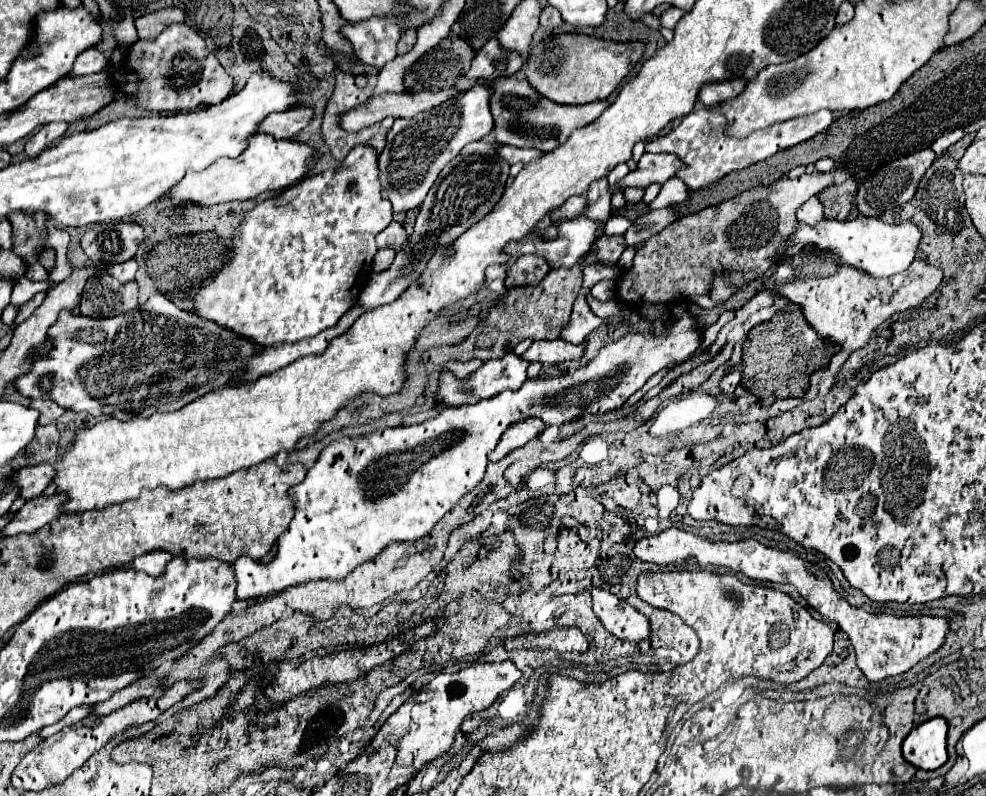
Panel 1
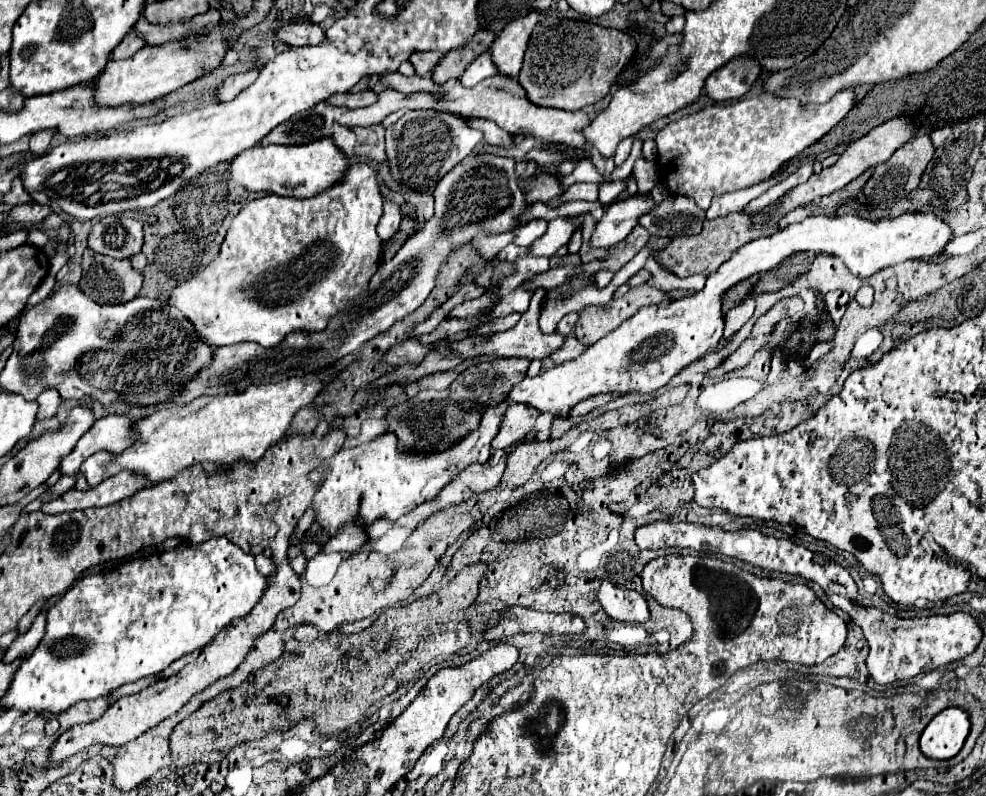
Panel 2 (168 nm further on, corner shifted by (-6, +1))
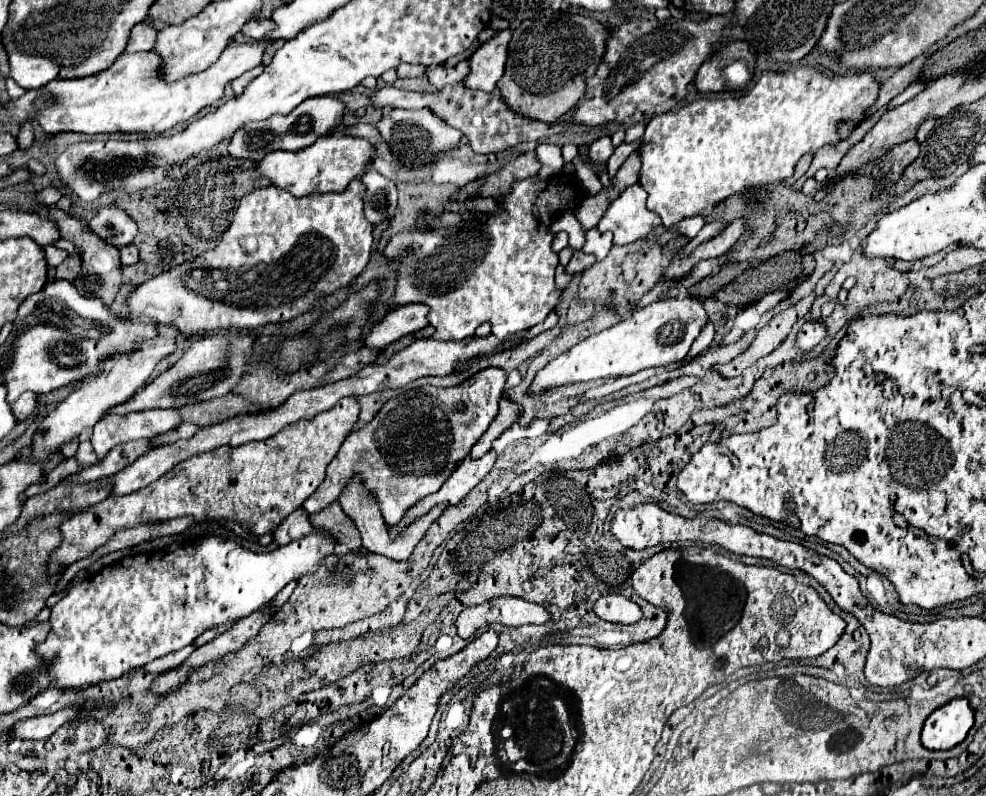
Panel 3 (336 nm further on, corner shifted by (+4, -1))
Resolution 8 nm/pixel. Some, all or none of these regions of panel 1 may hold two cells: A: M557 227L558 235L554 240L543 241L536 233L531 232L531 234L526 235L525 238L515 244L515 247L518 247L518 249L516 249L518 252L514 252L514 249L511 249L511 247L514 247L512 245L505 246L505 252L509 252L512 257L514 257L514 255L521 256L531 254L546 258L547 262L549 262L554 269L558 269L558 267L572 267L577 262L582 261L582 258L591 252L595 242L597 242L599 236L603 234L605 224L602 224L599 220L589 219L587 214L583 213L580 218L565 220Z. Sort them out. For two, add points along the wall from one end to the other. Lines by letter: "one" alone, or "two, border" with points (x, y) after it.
A: one

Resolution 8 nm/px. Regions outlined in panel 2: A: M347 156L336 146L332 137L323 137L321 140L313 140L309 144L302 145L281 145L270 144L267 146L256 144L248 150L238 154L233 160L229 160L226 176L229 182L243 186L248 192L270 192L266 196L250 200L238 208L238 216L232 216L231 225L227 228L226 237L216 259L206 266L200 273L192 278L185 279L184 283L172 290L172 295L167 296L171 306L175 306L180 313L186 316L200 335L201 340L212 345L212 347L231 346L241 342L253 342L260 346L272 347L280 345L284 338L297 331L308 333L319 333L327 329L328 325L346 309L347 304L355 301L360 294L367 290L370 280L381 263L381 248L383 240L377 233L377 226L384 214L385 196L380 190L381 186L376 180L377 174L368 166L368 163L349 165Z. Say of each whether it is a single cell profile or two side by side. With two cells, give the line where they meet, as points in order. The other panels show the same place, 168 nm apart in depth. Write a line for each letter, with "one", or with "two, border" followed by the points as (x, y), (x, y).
A: two, border (349, 165), (338, 180), (309, 197), (285, 197), (273, 192), (270, 193)

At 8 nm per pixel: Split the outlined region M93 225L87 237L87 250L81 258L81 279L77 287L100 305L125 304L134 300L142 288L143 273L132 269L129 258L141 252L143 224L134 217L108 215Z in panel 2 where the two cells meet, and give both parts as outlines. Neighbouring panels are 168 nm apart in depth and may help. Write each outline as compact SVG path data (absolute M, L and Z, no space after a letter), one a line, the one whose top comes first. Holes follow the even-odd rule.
M108 215L96 220L89 233L88 247L114 259L129 259L141 252L143 224L134 217Z
M87 248L81 258L81 279L77 286L85 296L100 305L125 304L139 295L143 273L132 269L129 259L114 259Z

